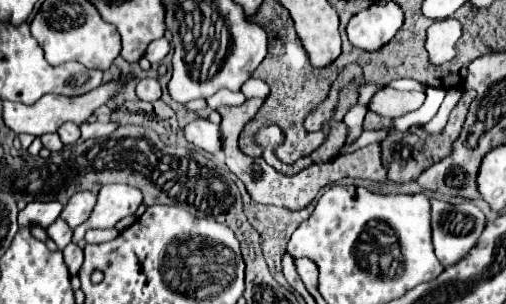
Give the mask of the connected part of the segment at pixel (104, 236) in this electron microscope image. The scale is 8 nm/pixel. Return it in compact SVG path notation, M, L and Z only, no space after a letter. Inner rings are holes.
M89 229L87 235L85 235L85 241L87 243L105 243L105 241L111 241L115 239L119 233L117 229Z

